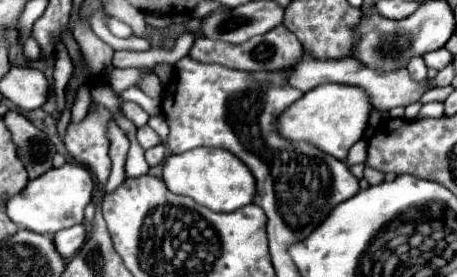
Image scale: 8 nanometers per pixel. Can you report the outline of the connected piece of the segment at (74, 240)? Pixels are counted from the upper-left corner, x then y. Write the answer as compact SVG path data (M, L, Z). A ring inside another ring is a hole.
M74 225L70 229L62 229L52 237L52 241L56 245L56 251L64 259L70 259L86 241L86 229L84 229L84 225Z

